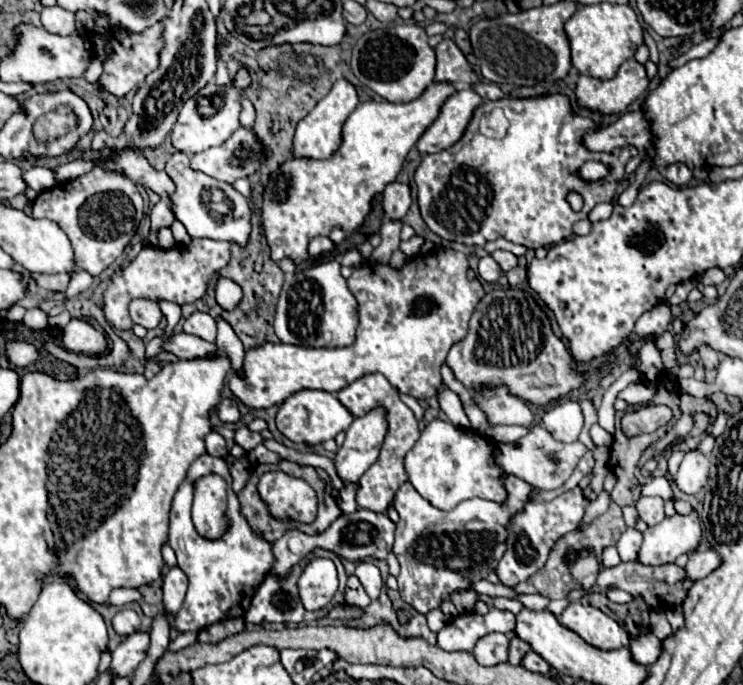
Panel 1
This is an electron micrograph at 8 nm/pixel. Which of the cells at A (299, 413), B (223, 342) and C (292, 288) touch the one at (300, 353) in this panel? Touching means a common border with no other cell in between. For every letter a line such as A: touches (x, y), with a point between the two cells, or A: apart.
A: touches (306, 389)
B: touches (242, 366)
C: touches (324, 347)

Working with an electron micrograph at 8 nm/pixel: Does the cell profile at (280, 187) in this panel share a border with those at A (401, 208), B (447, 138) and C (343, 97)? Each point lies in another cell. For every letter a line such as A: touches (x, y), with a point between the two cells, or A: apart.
A: touches (386, 185)
B: touches (436, 117)
C: touches (339, 146)

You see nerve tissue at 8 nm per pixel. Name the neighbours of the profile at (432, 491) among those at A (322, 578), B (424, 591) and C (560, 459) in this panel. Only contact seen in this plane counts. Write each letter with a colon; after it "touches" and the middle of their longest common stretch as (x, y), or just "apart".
A: apart
B: touches (444, 509)
C: touches (496, 462)

